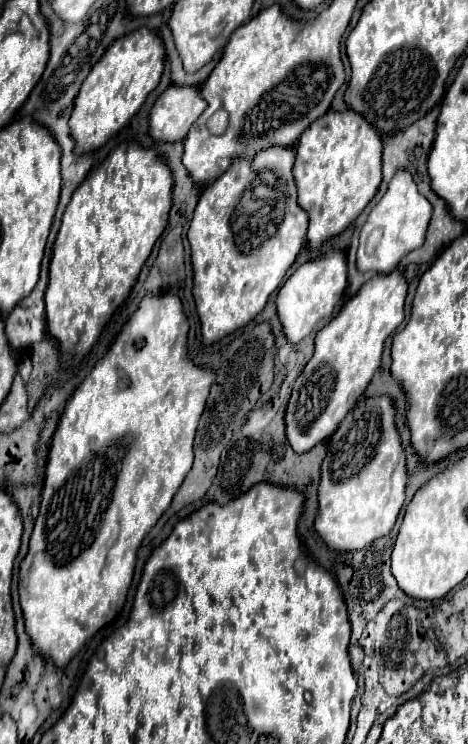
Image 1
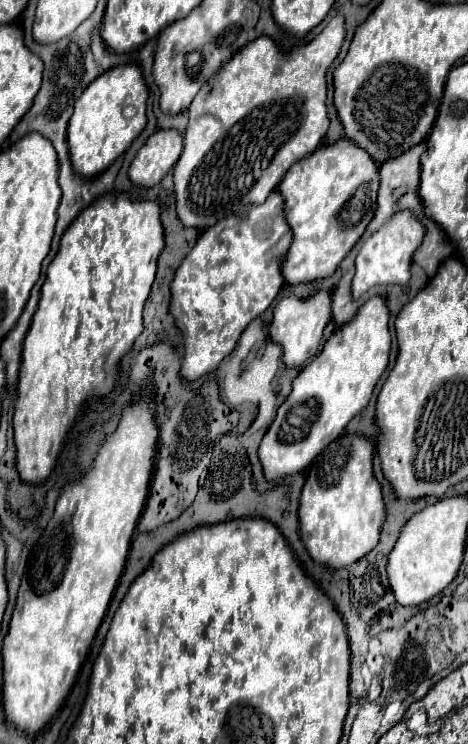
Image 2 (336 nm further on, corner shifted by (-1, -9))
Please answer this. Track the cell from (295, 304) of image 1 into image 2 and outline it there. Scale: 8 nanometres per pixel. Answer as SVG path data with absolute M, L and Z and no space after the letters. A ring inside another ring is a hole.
M317 289L305 299L295 295L279 299L273 309L271 321L271 339L283 347L283 363L287 369L299 367L317 355L317 347L321 343L321 335L325 325L331 321L331 291Z

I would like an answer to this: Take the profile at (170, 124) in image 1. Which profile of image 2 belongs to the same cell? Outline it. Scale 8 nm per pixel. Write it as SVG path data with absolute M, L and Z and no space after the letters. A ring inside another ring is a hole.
M157 129L133 159L129 167L131 181L143 187L157 185L167 175L167 171L177 163L181 151L183 137L179 131Z

